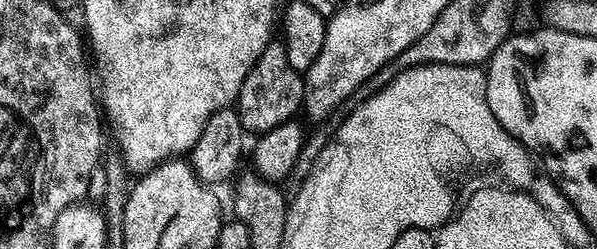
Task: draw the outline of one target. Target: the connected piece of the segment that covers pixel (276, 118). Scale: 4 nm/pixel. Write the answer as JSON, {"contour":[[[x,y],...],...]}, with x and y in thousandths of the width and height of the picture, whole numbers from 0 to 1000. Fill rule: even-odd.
{"contour":[[[454,161],[447,193],[441,193],[434,241],[427,241],[420,289],[414,289],[414,321],[407,321],[407,353],[400,353],[394,438],[405,526],[425,522],[425,542],[436,546],[454,514],[467,514],[467,498],[492,486],[509,406],[511,321],[506,285],[487,273],[476,165]]]}

